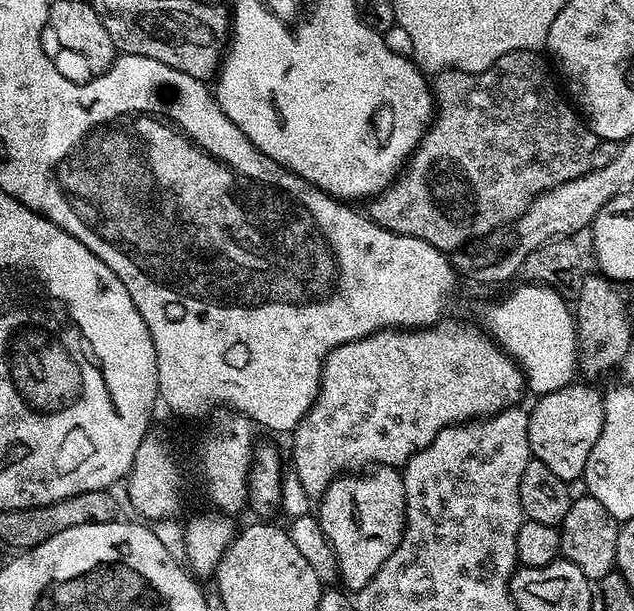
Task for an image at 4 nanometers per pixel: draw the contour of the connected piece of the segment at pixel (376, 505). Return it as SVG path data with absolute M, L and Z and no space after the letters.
M378 466L368 472L350 472L340 475L326 488L319 499L315 517L321 523L321 530L327 536L335 552L339 582L346 591L362 590L367 583L383 568L383 564L395 552L405 531L405 480L400 469L392 466Z

